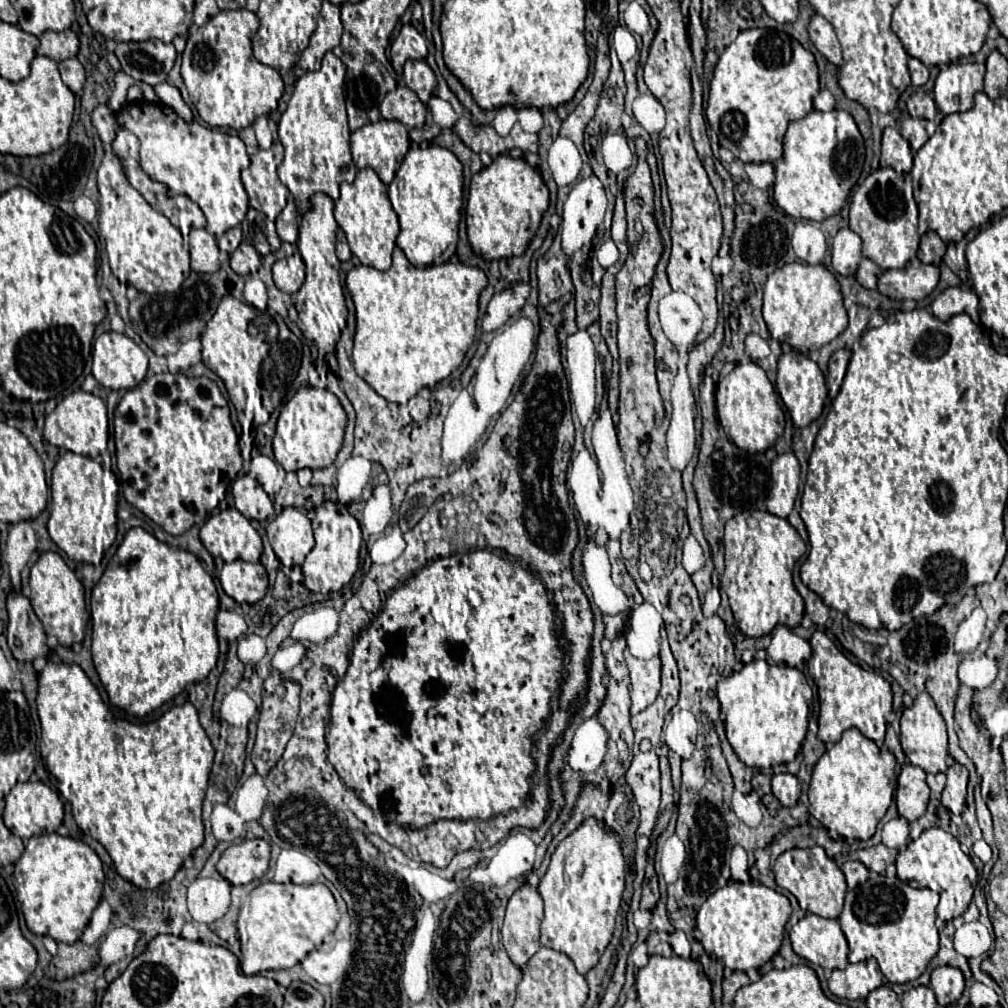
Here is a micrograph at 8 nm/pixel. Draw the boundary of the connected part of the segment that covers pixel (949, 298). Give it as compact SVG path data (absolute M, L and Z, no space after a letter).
M946 288L934 302L932 312L936 318L946 322L954 314L968 314L974 322L978 322L978 296L972 290L962 288Z

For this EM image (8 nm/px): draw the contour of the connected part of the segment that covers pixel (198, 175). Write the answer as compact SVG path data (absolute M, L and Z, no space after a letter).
M138 100L138 104L126 102L116 112L116 122L138 136L139 163L143 171L154 182L164 184L168 196L186 194L194 200L208 220L210 234L218 238L244 220L249 199L242 186L241 171L250 165L250 158L238 136L206 128L196 120L186 122L170 106L146 100Z

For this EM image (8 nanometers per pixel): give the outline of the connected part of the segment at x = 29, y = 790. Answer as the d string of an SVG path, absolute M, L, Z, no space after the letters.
M18 782L6 796L6 808L2 818L4 824L10 828L10 832L14 832L18 838L26 842L32 836L56 832L56 828L62 824L62 816L64 816L64 804L58 792L54 792L42 782L22 782L22 784Z

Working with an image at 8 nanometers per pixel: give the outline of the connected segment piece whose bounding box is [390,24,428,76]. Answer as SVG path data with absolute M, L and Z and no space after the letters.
M404 24L390 48L390 62L396 74L402 74L402 66L408 58L422 60L428 55L427 40L412 24Z

